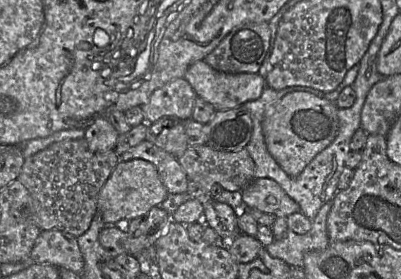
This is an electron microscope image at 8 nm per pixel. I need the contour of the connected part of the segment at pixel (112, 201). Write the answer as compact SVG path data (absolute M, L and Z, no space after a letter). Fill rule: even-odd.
M143 159L120 161L98 193L97 210L106 225L120 220L132 220L146 214L151 208L160 206L168 196L156 167Z

